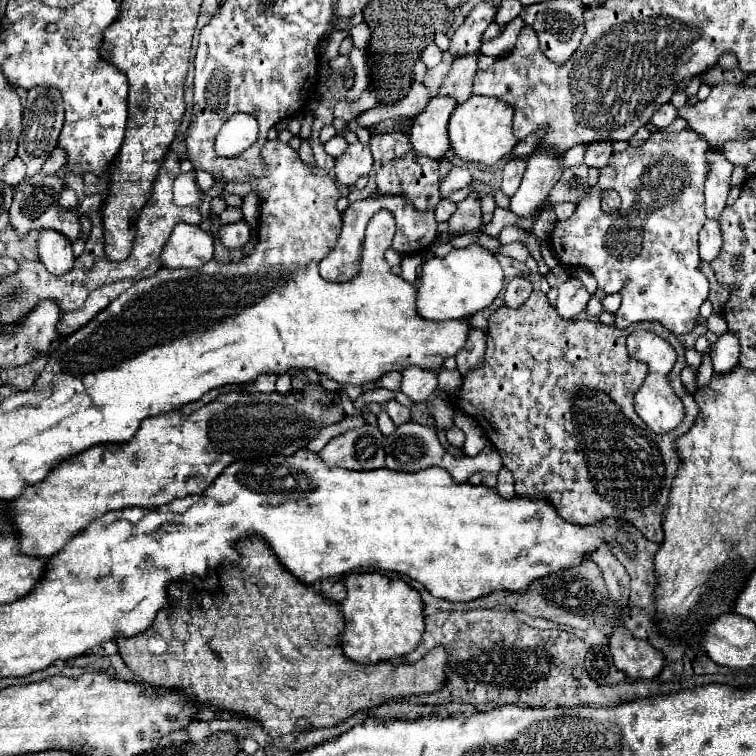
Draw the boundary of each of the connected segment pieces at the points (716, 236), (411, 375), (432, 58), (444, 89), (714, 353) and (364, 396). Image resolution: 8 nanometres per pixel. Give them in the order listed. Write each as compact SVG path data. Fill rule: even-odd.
M707 219L703 229L699 231L699 255L705 263L711 263L721 251L721 229L719 223Z
M407 367L403 373L403 381L401 381L401 391L413 401L413 403L421 403L425 401L437 387L437 373L433 371L425 371L421 367Z
M433 43L433 45L429 45L423 53L421 53L421 61L431 69L431 67L435 67L435 65L439 65L439 61L441 61L441 57L443 57L443 53L441 53L441 49Z
M477 53L457 57L449 69L449 75L445 77L443 85L439 87L439 95L449 95L457 103L463 103L471 95L471 83L473 83L475 71L479 69L477 59L479 59Z
M725 331L719 335L717 343L711 349L711 359L713 367L717 373L729 373L737 363L739 363L739 339L733 331Z
M379 388L370 392L362 393L354 402L353 405L356 409L361 410L366 404L379 403L384 404L394 396L391 391L383 388Z

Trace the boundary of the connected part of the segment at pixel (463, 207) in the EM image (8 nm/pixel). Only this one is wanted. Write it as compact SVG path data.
M467 197L465 201L461 201L457 205L455 215L449 219L449 229L453 231L477 231L481 229L483 221L481 221L481 203L477 197Z

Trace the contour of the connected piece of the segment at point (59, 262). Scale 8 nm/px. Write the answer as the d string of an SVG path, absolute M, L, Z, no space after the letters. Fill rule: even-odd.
M41 231L39 233L37 253L39 253L39 261L53 275L67 273L75 263L71 241L65 235L59 235L57 231Z

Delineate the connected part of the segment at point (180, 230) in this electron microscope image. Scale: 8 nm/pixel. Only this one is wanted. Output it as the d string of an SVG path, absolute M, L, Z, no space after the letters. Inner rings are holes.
M179 223L163 247L161 263L167 269L199 269L213 259L213 235L199 225Z

